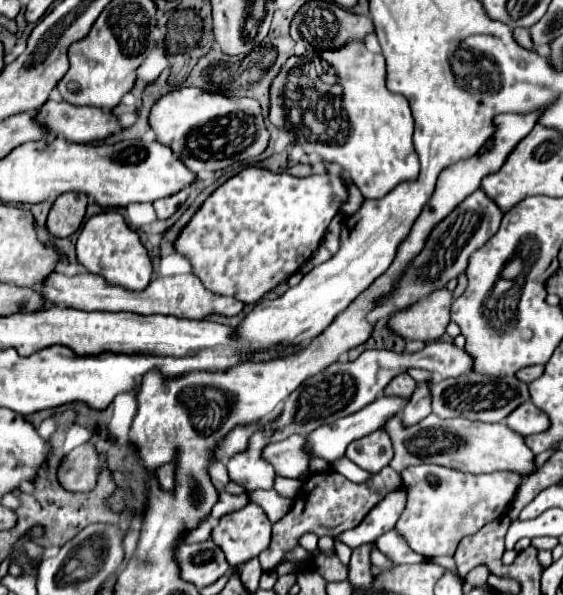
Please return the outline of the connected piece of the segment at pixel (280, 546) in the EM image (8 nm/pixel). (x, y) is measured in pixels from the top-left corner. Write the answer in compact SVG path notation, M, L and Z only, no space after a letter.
M386 466L382 472L370 476L362 484L350 482L348 478L338 474L336 470L310 474L302 482L302 488L294 500L292 510L272 526L272 542L270 542L268 550L264 550L262 556L258 556L262 568L266 572L274 570L280 564L282 554L288 552L290 548L294 548L304 532L314 532L318 536L324 536L324 534L340 536L342 532L356 528L362 522L362 518L365 518L388 492L396 490L398 486L400 486L400 476L390 466Z

